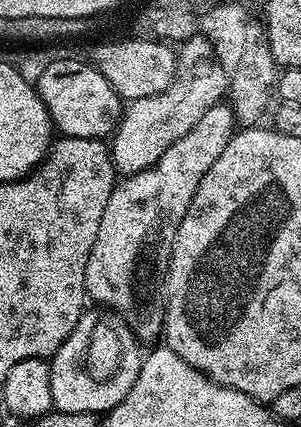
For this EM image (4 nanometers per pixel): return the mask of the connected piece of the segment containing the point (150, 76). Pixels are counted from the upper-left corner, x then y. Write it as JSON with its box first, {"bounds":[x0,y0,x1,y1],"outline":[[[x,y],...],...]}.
{"bounds":[89,36,177,100],"outline":[[[134,36],[119,38],[116,42],[99,42],[91,50],[89,61],[92,66],[113,84],[120,98],[134,100],[145,96],[157,96],[169,88],[175,79],[177,54],[166,41],[139,39]]]}

